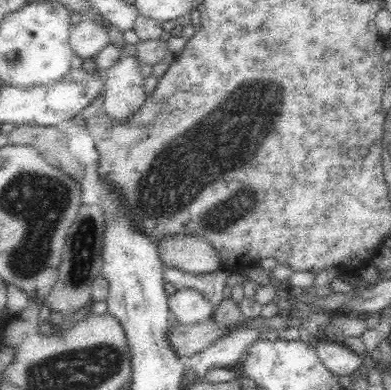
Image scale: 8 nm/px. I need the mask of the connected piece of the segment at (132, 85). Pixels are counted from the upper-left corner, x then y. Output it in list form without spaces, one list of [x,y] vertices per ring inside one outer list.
[[[124,53],[117,64],[104,72],[106,82],[102,105],[112,122],[123,122],[133,116],[147,98],[143,87],[146,78],[138,65],[137,58]]]

